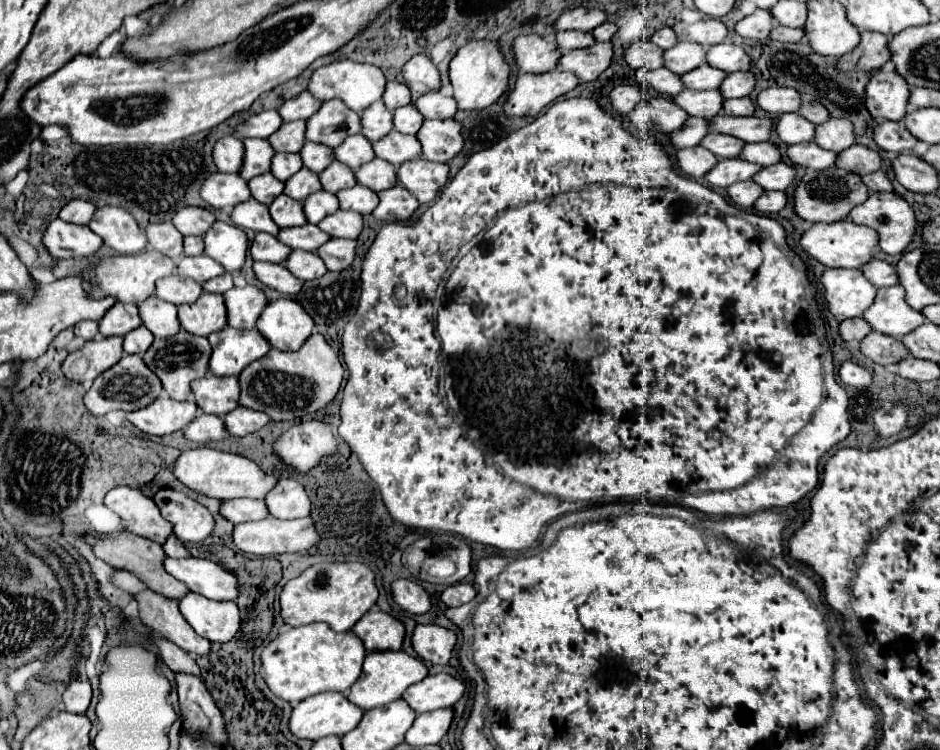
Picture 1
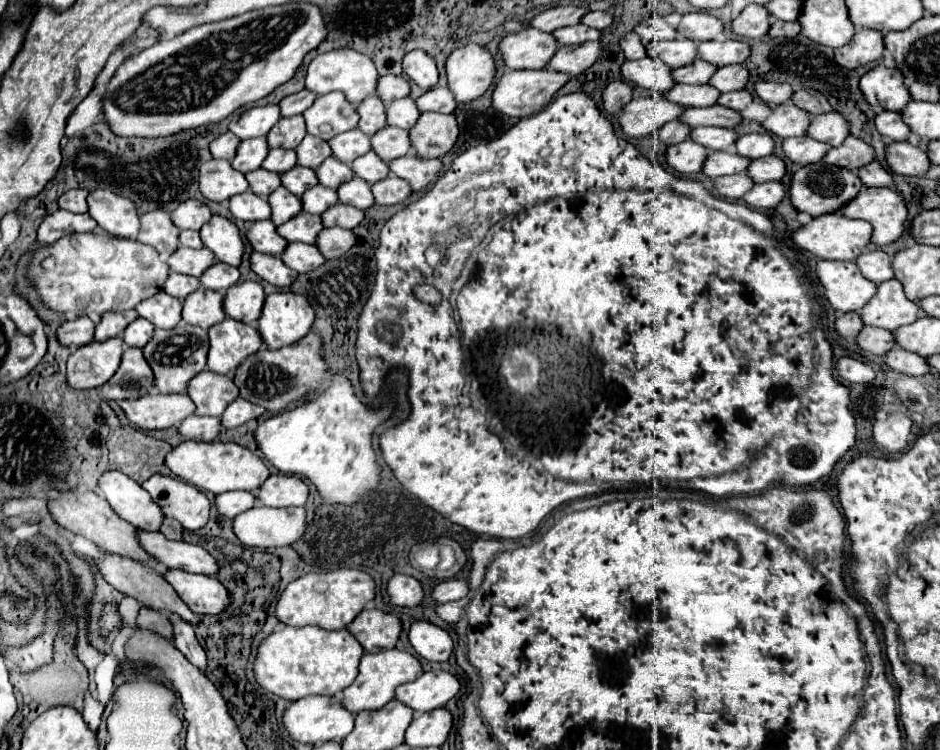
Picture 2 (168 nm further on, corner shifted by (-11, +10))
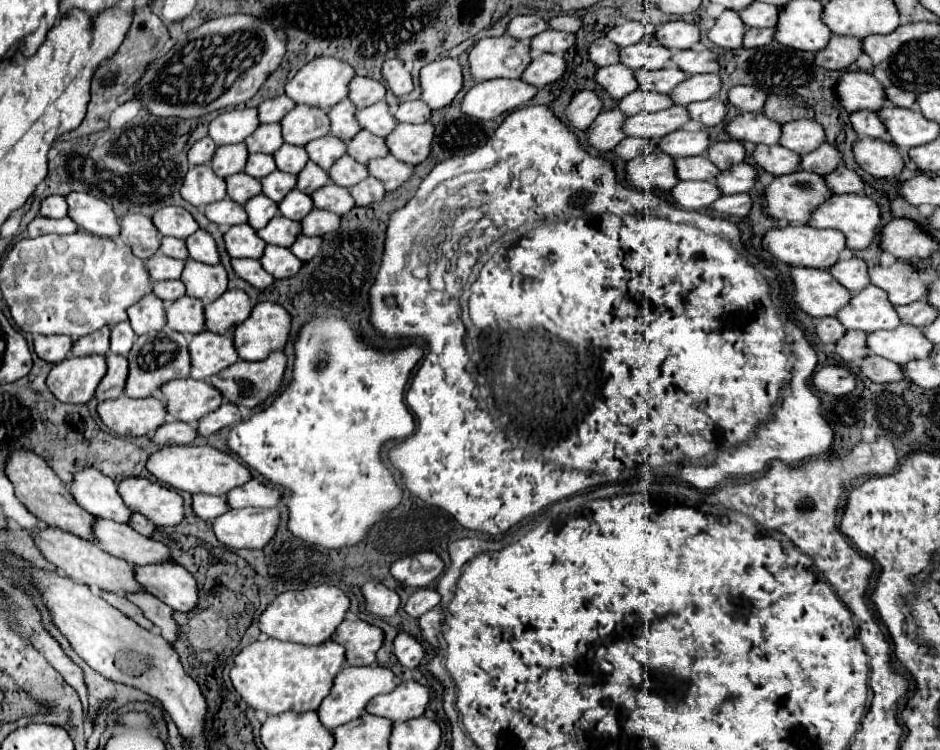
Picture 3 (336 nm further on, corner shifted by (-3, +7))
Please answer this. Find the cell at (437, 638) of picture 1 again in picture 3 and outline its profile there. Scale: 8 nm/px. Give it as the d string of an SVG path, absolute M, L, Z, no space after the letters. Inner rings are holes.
M399 632L395 636L395 640L393 640L393 654L397 656L401 666L417 668L421 658L425 656L425 650L423 650L423 646L415 638L411 638L405 632Z

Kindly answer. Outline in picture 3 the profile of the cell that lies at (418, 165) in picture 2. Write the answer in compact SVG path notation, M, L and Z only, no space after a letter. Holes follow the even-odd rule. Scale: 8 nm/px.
M383 156L383 158L371 160L367 164L367 170L369 170L371 176L375 176L377 180L383 182L387 192L399 188L413 174L413 166L403 164L393 156Z

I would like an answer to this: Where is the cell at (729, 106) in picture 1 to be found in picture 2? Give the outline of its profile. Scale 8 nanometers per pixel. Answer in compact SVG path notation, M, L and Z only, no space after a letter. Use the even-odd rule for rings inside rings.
M741 89L741 91L723 93L717 103L723 107L729 107L729 109L735 109L735 111L743 111L751 101L753 101L753 95L747 89Z

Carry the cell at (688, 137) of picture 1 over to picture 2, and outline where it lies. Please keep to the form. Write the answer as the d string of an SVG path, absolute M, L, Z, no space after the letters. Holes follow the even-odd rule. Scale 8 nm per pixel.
M679 119L665 123L661 129L657 129L657 139L665 145L677 145L681 141L687 141L691 135L691 127Z

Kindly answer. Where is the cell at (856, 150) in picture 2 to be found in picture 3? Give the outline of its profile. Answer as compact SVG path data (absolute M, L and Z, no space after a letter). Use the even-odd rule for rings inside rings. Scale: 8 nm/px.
M821 144L817 150L801 156L799 168L815 174L829 174L841 164L841 154L837 154L837 148L831 144Z

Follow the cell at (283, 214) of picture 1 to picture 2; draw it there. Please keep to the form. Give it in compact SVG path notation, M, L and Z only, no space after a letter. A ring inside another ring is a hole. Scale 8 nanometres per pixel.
M279 187L277 191L273 191L269 195L269 205L271 205L271 219L275 225L281 225L285 221L289 221L293 215L303 211L303 203L297 195L289 193L285 187Z

